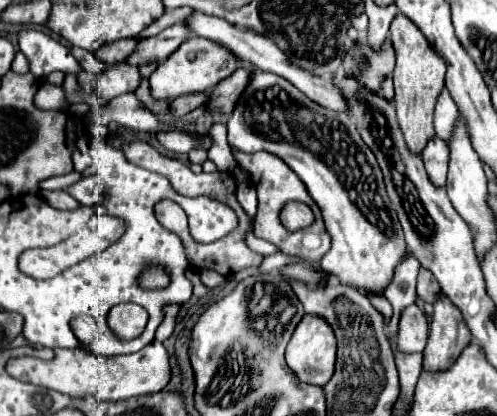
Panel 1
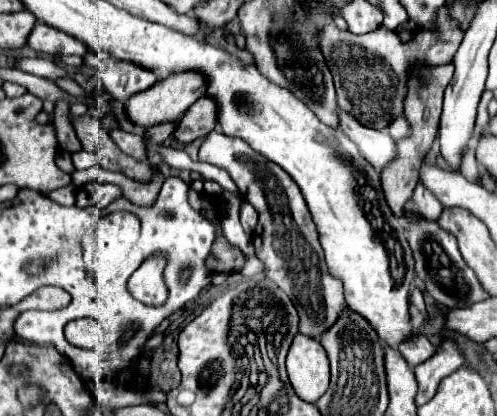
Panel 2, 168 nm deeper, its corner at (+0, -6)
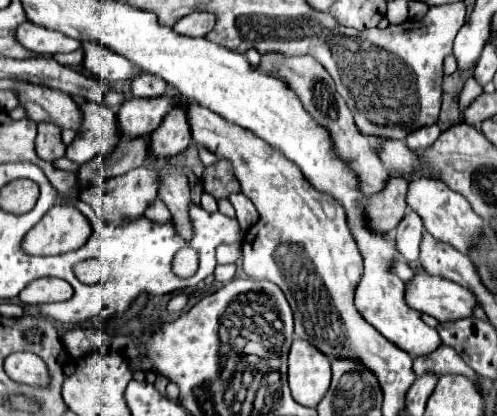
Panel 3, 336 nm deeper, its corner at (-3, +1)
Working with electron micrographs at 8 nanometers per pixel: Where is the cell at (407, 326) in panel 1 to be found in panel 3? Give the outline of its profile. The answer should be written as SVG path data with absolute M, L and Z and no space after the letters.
M441 345L441 349L437 349L435 353L427 355L427 357L415 357L413 363L413 371L415 375L423 375L423 373L435 373L435 375L463 375L467 379L471 379L475 385L479 383L479 375L475 375L475 371L471 367L465 365L465 361L455 353L455 349Z

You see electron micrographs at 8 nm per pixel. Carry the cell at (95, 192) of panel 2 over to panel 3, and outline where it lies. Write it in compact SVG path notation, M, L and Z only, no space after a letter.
M137 167L131 173L125 173L125 175L119 175L119 177L109 179L105 183L105 187L89 187L89 189L81 191L81 197L79 199L85 201L85 203L89 203L89 205L93 205L103 223L121 225L123 221L141 217L145 213L145 209L157 199L159 185L161 185L159 171Z

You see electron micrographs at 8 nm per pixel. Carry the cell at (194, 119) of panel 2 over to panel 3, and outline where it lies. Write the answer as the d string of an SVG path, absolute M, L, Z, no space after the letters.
M173 109L167 113L159 129L149 135L151 141L151 157L153 159L167 159L181 151L185 151L191 143L191 131L187 125L187 115L183 109Z

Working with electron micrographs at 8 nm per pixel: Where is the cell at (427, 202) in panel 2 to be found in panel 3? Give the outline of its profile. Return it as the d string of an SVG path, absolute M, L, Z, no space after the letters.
M413 211L407 213L395 229L395 249L399 249L399 255L407 263L417 261L421 235L423 235L423 221Z

